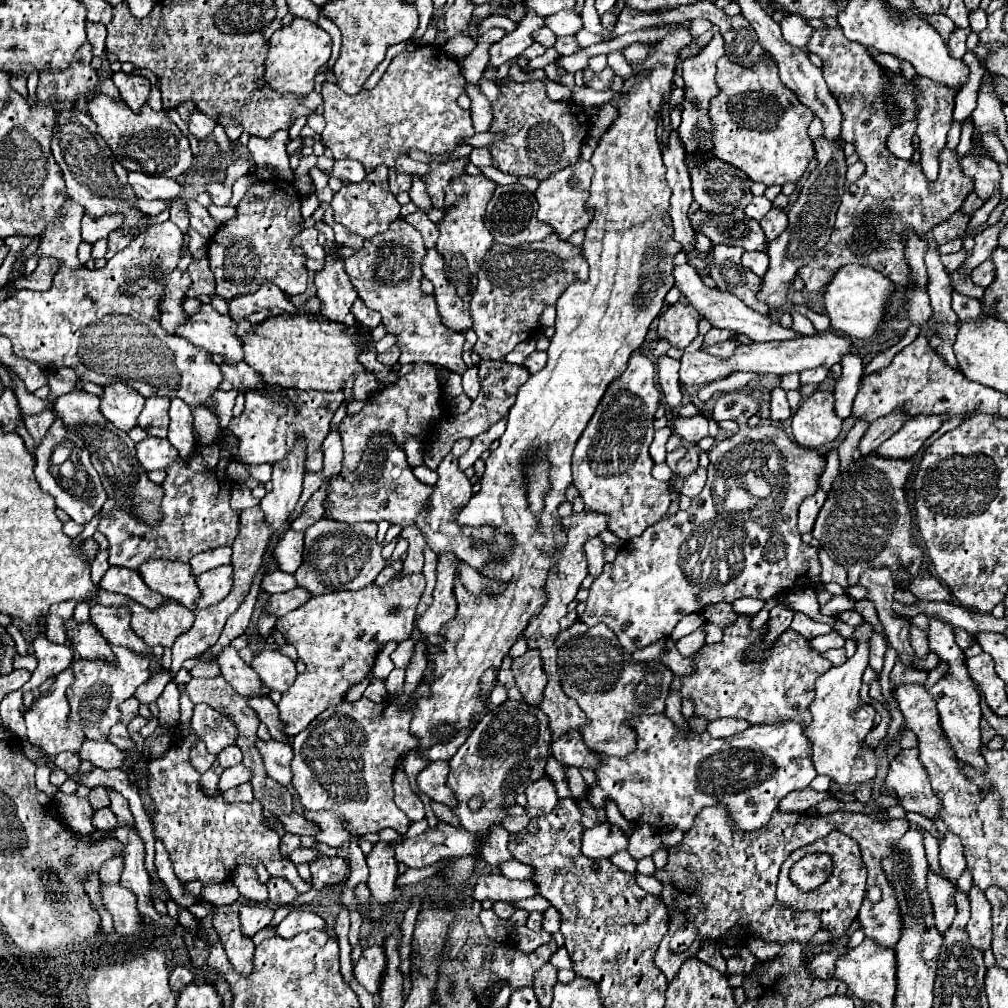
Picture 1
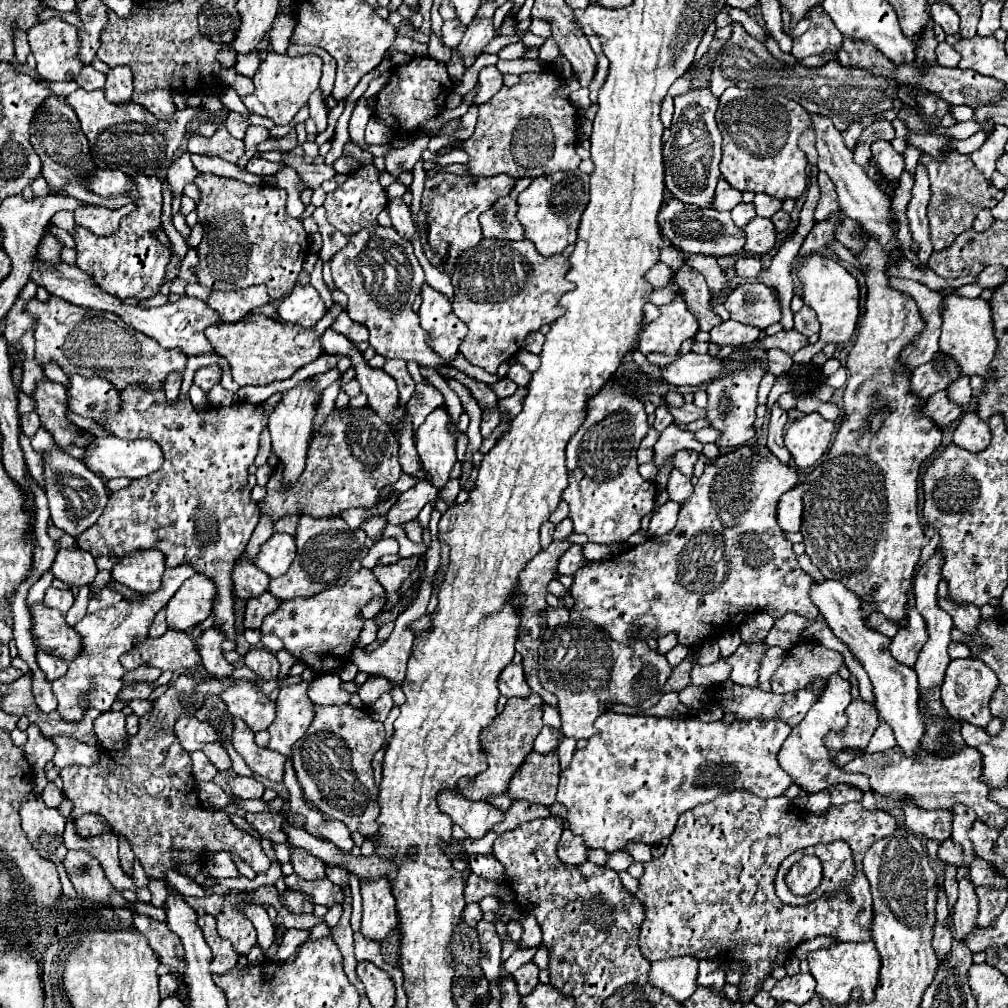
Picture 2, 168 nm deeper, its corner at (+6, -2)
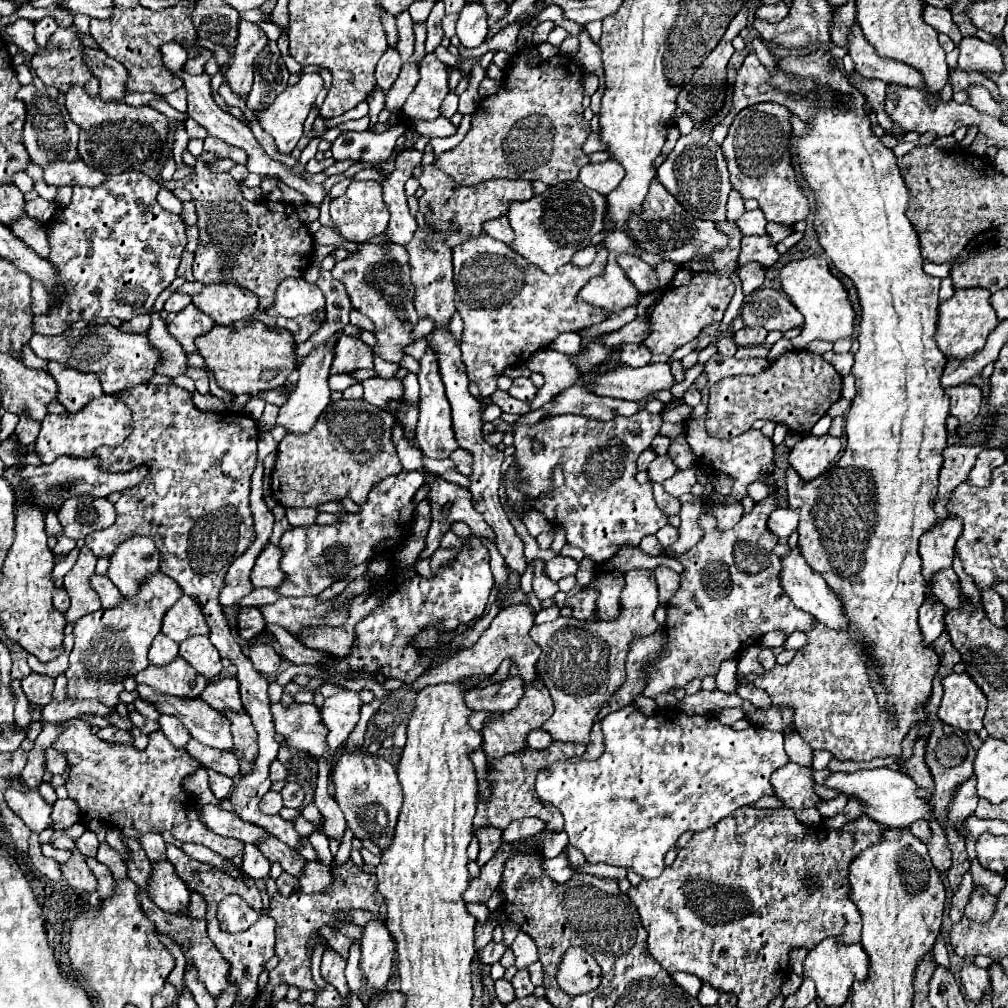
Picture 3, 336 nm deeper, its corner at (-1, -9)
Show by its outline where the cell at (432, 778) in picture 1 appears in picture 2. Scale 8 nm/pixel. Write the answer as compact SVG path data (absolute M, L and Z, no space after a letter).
M446 789L444 793L440 793L438 805L472 839L484 837L484 833L490 831L496 823L504 821L504 813L488 801L470 801L460 793L452 793Z

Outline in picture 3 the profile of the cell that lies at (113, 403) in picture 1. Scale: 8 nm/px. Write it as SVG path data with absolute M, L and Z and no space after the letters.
M49 362L47 372L53 376L53 380L59 384L59 398L67 412L79 412L85 404L101 396L101 384L95 374L85 374L79 370L71 370L65 364Z

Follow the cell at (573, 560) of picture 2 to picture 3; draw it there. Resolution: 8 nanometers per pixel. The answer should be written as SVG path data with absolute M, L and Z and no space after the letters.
M555 556L551 560L545 562L545 576L551 580L561 580L563 576L571 576L575 574L579 568L579 564L571 558L563 558L563 556Z

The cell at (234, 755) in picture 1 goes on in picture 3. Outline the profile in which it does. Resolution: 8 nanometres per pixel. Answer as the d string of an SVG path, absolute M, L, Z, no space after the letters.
M195 738L189 740L187 744L187 754L191 758L195 758L203 768L209 768L209 770L215 770L223 776L229 776L229 778L235 778L239 776L239 758L233 750L217 750L217 748L209 748L209 746L203 746L201 742L197 742Z

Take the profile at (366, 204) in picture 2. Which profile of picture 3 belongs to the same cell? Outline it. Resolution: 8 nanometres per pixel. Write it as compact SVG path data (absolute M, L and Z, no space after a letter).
M351 182L351 186L347 188L347 192L335 200L329 202L329 212L331 218L335 222L335 226L339 228L341 236L349 242L365 242L373 236L379 236L385 232L387 222L389 222L389 212L387 206L383 202L381 196L381 184L379 182Z

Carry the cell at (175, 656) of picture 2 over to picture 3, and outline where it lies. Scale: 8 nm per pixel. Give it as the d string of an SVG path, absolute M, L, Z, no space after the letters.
M177 658L175 662L167 666L149 666L147 670L139 672L135 676L139 684L147 684L163 694L179 696L179 698L199 698L203 688L207 686L207 680L197 674L187 662Z

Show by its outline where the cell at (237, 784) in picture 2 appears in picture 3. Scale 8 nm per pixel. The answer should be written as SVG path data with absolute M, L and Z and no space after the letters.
M269 790L263 800L259 802L259 808L263 814L279 814L279 810L283 808L283 800L281 800L281 794Z

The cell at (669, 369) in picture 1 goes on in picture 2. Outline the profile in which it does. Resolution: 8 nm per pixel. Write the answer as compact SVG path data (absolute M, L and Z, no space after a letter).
M660 405L660 407L656 407L656 421L654 421L654 429L658 429L658 431L662 431L662 429L666 429L672 421L674 421L674 417L672 417L672 413L670 413L670 409L666 407L666 405Z

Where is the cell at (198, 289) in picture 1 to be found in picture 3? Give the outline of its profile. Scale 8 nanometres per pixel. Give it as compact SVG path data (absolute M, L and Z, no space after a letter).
M173 292L171 298L165 302L165 312L181 312L185 306L191 304L191 296L187 294L179 294L179 292Z

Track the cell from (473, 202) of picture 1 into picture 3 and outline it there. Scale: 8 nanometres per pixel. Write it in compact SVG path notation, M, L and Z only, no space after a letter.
M435 164L417 166L413 170L413 176L425 188L425 194L419 198L419 210L423 212L425 222L441 230L449 246L457 246L469 240L471 236L479 236L483 222L505 214L511 200L527 200L535 196L533 184L529 180L485 180L483 184L461 186L455 184L451 176L443 174Z

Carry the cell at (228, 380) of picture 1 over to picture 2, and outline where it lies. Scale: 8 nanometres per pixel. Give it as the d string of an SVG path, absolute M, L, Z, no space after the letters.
M208 365L196 371L194 385L198 385L202 391L208 393L216 383L220 383L220 377L222 377L222 369L218 365Z

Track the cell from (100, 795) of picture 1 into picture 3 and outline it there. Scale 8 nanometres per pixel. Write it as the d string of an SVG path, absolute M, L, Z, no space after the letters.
M81 718L65 720L65 730L53 746L67 756L71 764L65 788L75 800L85 818L111 820L123 836L139 838L145 832L171 832L181 842L203 844L223 858L243 854L243 844L233 838L215 836L201 820L195 800L183 792L183 778L191 776L201 764L187 756L185 750L175 748L161 730L149 736L147 750L139 752L133 744L109 744L99 740L87 722Z

